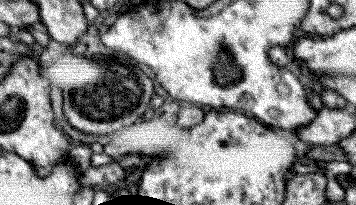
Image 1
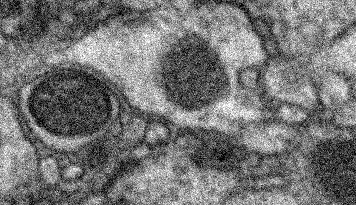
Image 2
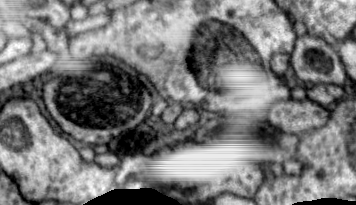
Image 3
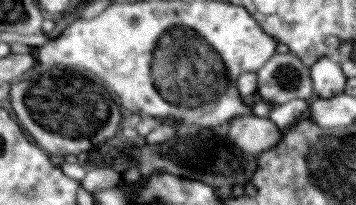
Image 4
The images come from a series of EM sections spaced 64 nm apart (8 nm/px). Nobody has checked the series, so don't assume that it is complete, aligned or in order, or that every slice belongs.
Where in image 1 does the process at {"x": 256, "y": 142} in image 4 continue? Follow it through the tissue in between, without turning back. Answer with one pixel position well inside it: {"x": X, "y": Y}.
{"x": 331, "y": 129}

